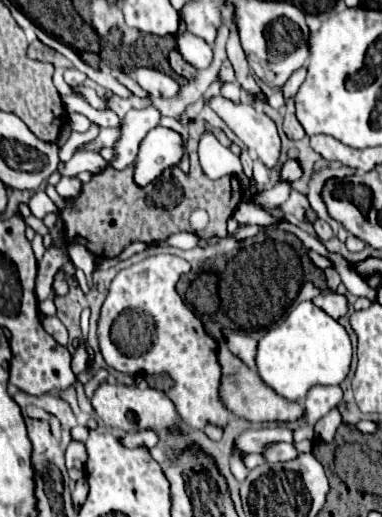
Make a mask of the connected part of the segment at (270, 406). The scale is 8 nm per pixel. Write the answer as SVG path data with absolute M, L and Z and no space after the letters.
M219 342L219 362L223 366L223 404L239 418L245 418L249 422L297 422L305 416L305 408L301 404L283 400L283 396L279 396L277 392L271 392L271 388L267 388L267 384L259 380L259 374L255 370L251 370L237 356L233 356L227 348L227 342Z

